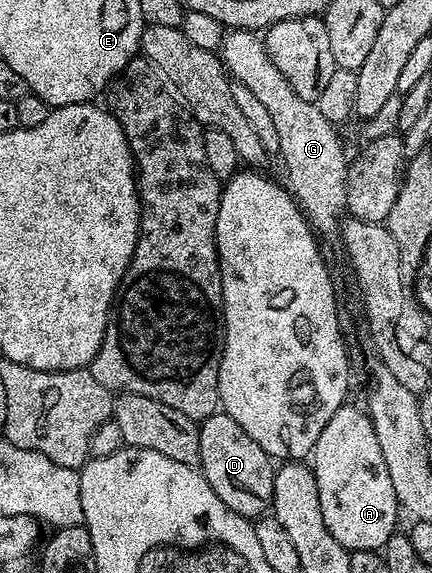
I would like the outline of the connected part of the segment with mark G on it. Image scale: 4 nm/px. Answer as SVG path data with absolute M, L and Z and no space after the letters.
M229 30L224 37L222 62L229 76L246 85L270 113L278 132L278 155L284 158L284 171L288 174L287 186L308 221L321 236L335 231L337 234L346 215L346 173L350 162L349 156L344 156L344 147L336 132L339 130L318 113L315 103L298 97L298 93L290 89L290 81L278 73L278 65L270 61L264 40L257 32Z

